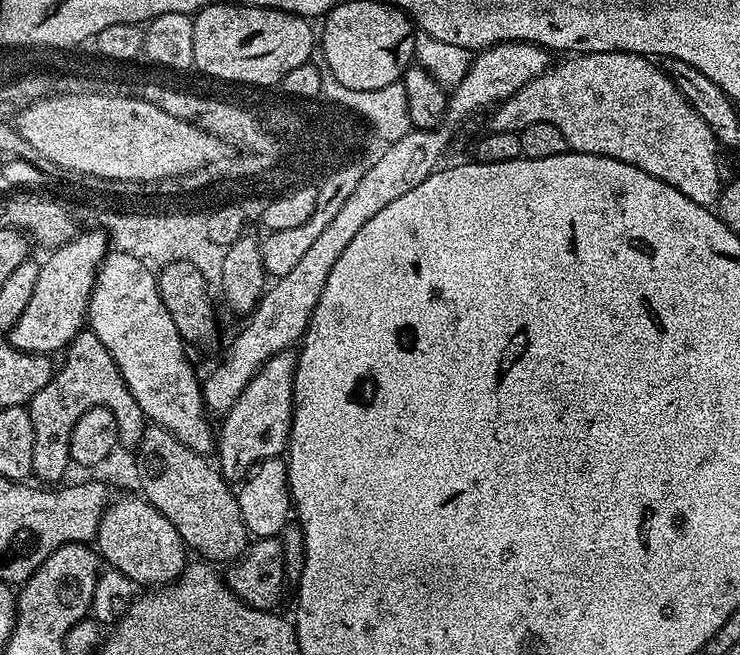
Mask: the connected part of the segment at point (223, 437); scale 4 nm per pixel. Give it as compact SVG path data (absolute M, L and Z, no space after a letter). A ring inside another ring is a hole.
M291 351L279 352L260 367L256 376L242 390L228 412L223 413L224 420L218 424L218 452L220 448L220 464L218 471L229 482L243 481L244 477L256 465L264 460L275 460L288 447L288 435L292 429L292 387L296 377L296 356Z

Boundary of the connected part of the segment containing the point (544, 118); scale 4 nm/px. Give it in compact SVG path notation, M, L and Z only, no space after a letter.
M585 52L561 60L564 60L561 64L553 63L538 78L526 82L522 90L491 109L487 131L519 133L526 126L534 126L534 122L550 122L550 126L566 137L571 151L609 156L633 164L674 186L674 190L682 190L690 202L705 206L717 203L722 181L716 139L710 126L702 122L698 110L682 98L678 86L674 86L663 67L655 68L649 57L635 52Z

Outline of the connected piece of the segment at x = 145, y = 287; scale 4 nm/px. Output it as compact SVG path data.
M117 250L109 251L100 264L100 269L96 275L96 285L92 291L92 297L88 303L87 327L110 350L134 402L144 411L145 417L155 427L164 428L174 438L178 438L187 448L192 448L198 453L208 454L214 448L214 428L208 425L206 407L204 405L204 389L202 380L196 377L196 372L192 369L192 364L188 361L188 356L184 353L186 342L180 336L178 326L174 326L174 318L166 310L162 302L160 292L156 288L157 273L137 259Z

